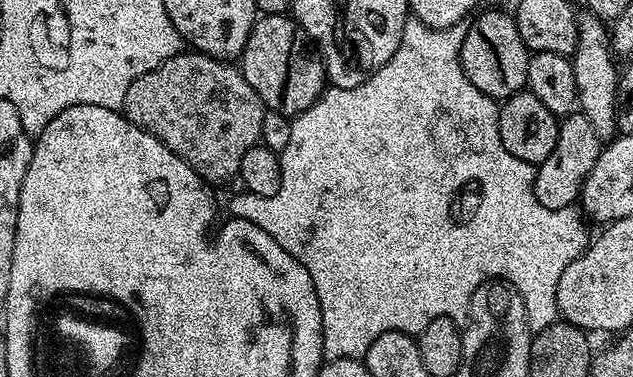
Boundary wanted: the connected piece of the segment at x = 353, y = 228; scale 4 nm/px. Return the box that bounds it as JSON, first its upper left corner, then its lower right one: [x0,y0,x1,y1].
[230,20,589,360]

